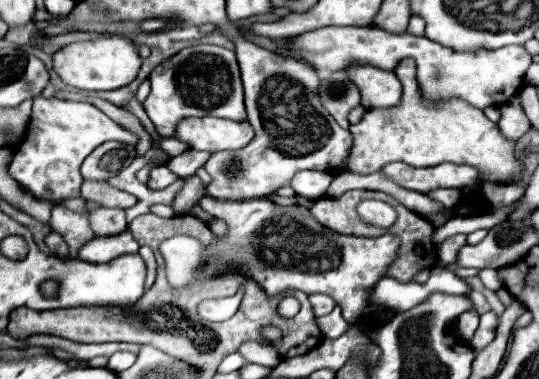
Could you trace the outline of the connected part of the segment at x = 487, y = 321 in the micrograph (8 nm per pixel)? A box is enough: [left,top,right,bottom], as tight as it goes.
[471,312,499,352]

